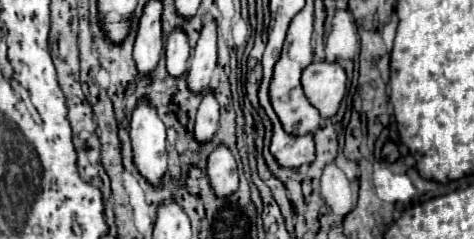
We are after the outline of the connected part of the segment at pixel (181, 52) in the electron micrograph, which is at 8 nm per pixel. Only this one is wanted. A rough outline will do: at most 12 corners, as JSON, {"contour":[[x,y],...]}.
{"contour":[[184,31],[166,39],[166,71],[178,79],[188,71],[190,45]]}

